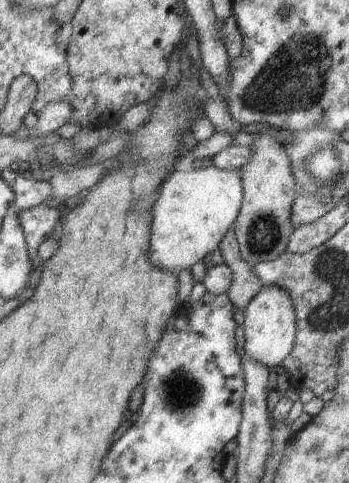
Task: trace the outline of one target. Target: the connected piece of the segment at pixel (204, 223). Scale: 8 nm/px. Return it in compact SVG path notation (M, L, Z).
M216 166L172 171L166 179L164 197L160 197L160 205L154 209L152 261L164 271L178 275L220 249L220 243L240 215L244 184L237 170Z

